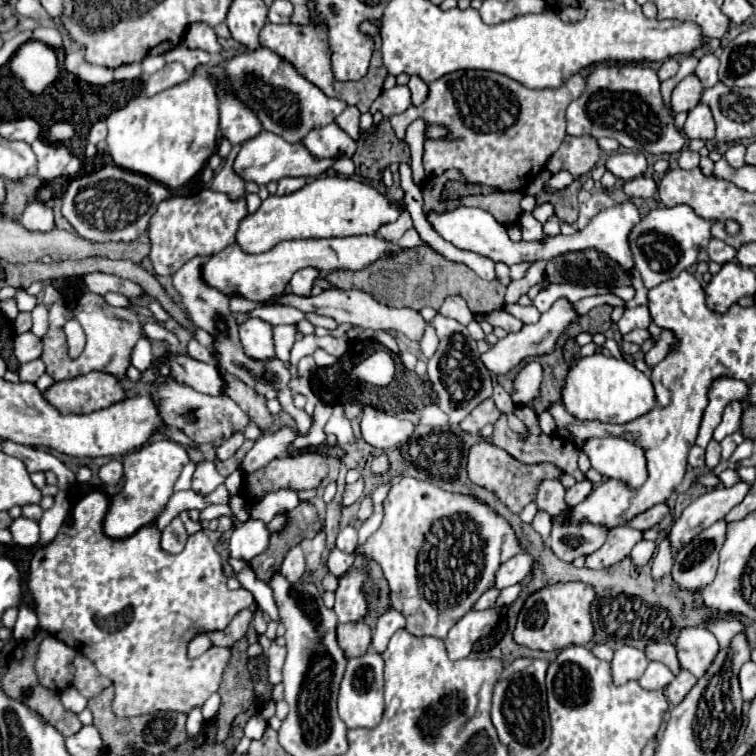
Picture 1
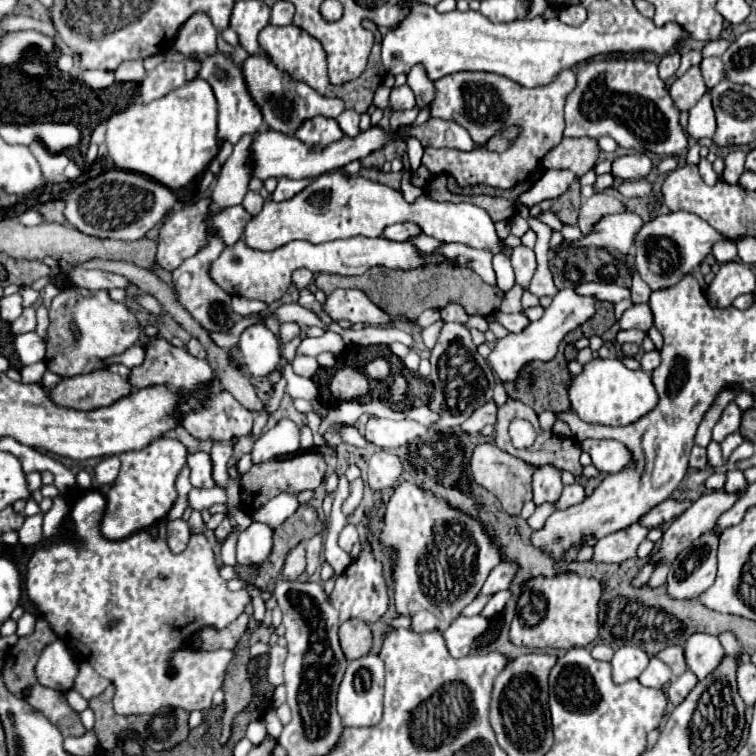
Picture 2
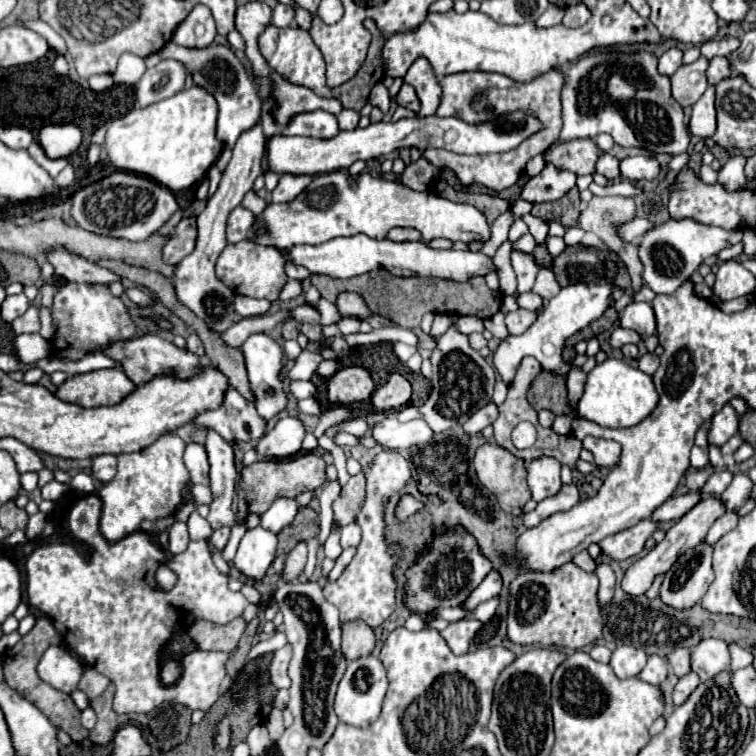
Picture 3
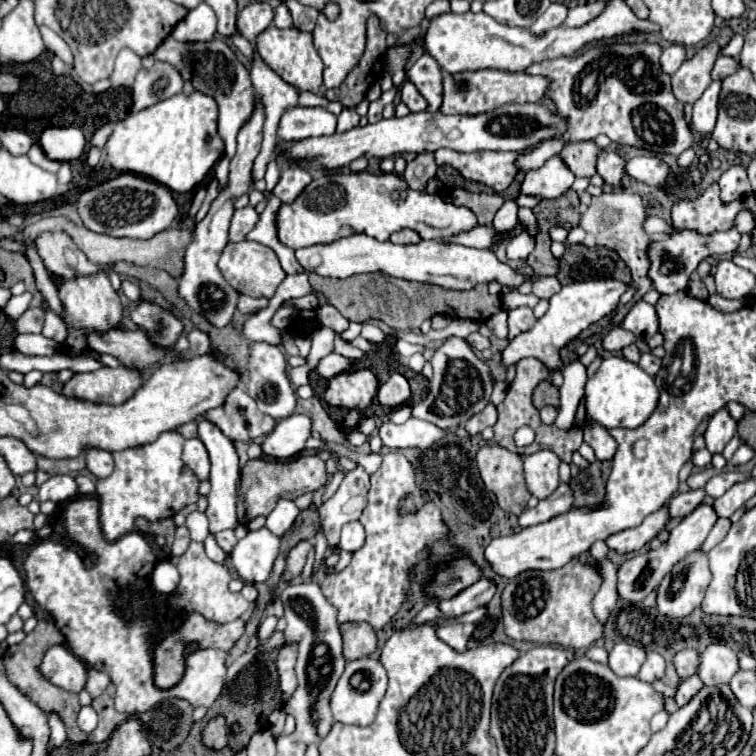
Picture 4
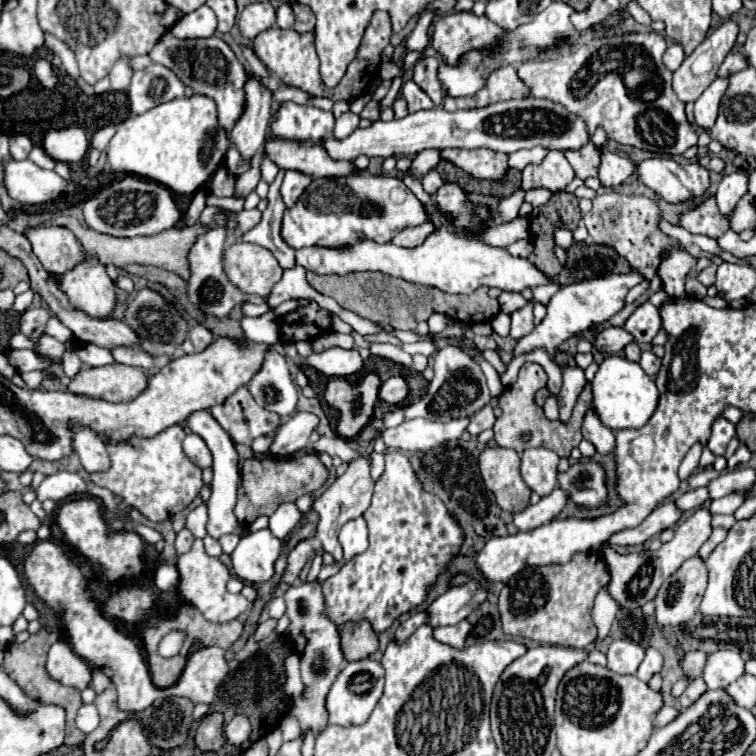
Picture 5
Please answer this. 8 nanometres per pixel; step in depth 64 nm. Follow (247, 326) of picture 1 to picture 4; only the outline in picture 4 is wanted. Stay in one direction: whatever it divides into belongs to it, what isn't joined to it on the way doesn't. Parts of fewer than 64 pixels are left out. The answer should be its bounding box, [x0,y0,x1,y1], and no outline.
[246,342,296,420]

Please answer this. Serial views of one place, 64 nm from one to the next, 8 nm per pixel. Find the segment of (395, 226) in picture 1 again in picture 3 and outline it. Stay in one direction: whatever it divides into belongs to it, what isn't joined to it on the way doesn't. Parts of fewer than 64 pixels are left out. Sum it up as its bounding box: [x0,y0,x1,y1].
[388,228,420,242]

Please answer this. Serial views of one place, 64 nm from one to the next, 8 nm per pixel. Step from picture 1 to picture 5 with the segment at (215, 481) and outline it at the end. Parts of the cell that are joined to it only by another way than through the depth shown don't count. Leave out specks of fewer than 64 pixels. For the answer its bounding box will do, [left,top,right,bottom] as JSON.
[184,434,212,470]

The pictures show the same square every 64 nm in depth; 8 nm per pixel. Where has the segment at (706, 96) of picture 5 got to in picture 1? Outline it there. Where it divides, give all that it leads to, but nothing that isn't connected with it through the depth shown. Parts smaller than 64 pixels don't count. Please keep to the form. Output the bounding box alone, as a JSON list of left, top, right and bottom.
[684,104,714,140]

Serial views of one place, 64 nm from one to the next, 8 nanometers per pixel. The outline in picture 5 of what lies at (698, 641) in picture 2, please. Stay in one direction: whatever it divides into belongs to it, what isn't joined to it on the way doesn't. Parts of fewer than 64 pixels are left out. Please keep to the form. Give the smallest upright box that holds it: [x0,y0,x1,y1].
[702,648,744,688]

